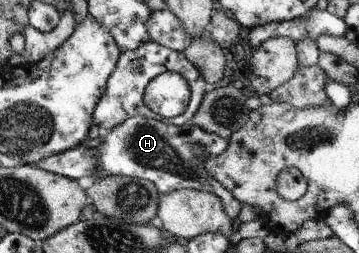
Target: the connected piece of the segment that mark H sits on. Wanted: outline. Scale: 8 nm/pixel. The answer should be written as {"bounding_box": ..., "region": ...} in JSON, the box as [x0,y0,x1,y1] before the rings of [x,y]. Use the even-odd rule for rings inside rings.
{"bounding_box":[89,113,243,223],"region":[[[140,113],[133,117],[128,117],[109,131],[103,131],[102,135],[105,138],[103,138],[100,146],[97,147],[96,172],[92,176],[89,176],[89,182],[105,179],[112,175],[126,175],[153,182],[153,185],[157,188],[161,196],[169,195],[182,189],[209,192],[221,200],[230,220],[237,223],[243,204],[237,198],[234,198],[233,194],[227,188],[224,188],[208,174],[208,171],[202,166],[202,151],[198,151],[198,156],[195,157],[190,149],[190,145],[197,142],[203,144],[210,155],[221,155],[227,149],[227,139],[223,139],[217,134],[203,131],[201,128],[195,126],[195,124],[192,124],[191,121],[183,125],[170,125],[169,123],[165,123],[161,118],[147,119]]]}

